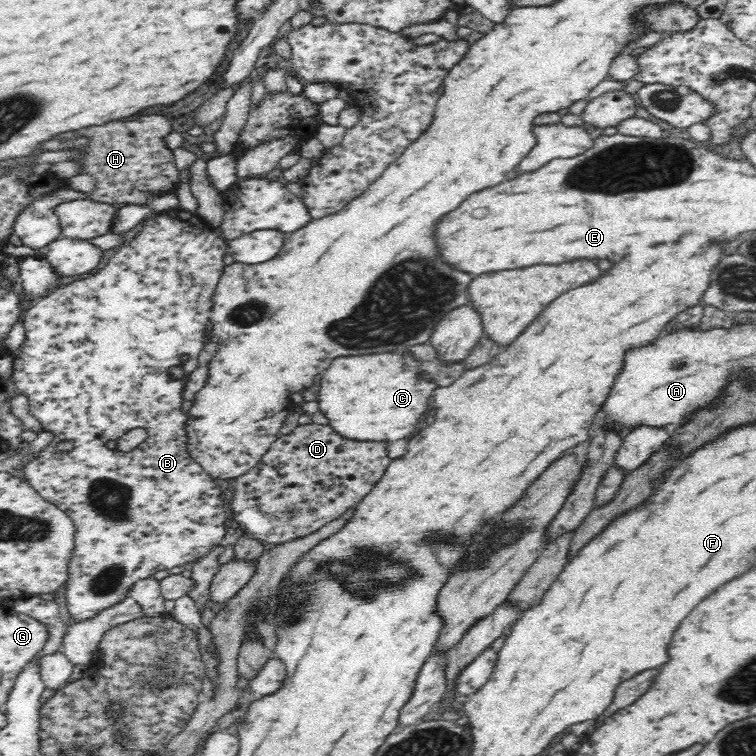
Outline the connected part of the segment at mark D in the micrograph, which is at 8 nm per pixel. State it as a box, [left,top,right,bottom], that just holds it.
[231,423,390,545]

